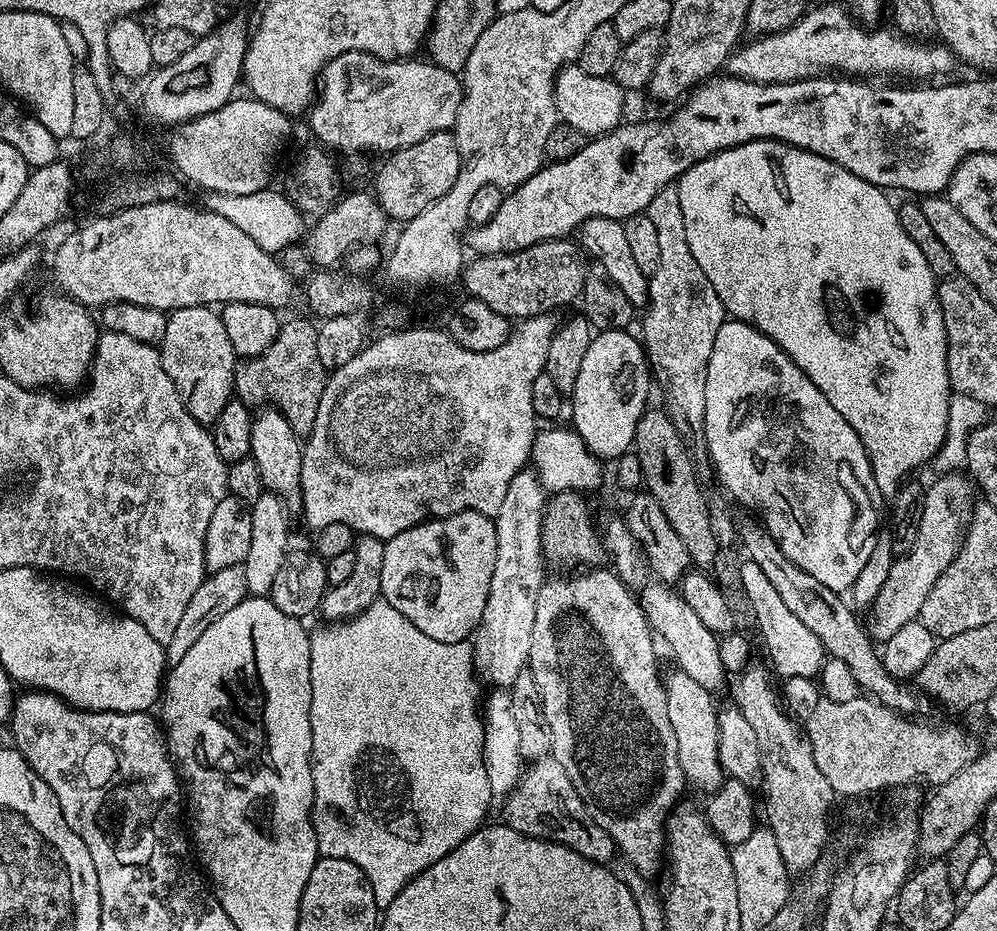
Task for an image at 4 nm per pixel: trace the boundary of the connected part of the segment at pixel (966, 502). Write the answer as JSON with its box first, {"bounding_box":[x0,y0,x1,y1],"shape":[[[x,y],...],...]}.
{"bounding_box":[866,471,978,642],"shape":[[[959,471],[945,472],[937,475],[935,479],[936,481],[932,485],[930,483],[927,485],[924,493],[922,522],[918,530],[918,538],[914,538],[914,546],[910,546],[908,552],[895,557],[893,565],[890,566],[889,577],[886,578],[886,582],[878,591],[876,600],[870,605],[872,617],[866,620],[866,628],[873,641],[883,642],[889,640],[897,630],[902,630],[902,626],[906,626],[906,622],[919,617],[922,602],[926,602],[926,594],[930,594],[930,590],[934,590],[934,582],[938,582],[938,578],[942,576],[946,566],[950,566],[950,562],[954,562],[954,558],[960,549],[960,541],[967,529],[968,521],[972,518],[974,505],[978,500],[978,492],[973,481]]]}

